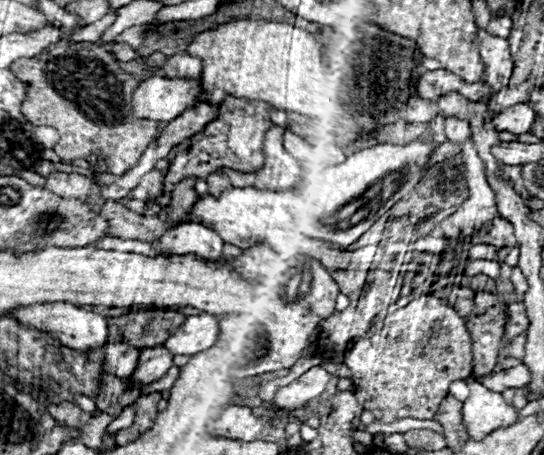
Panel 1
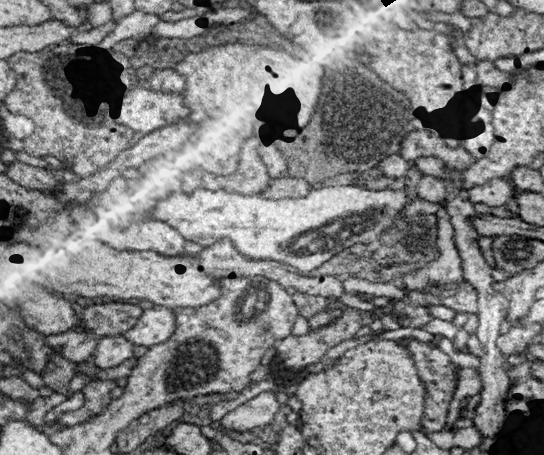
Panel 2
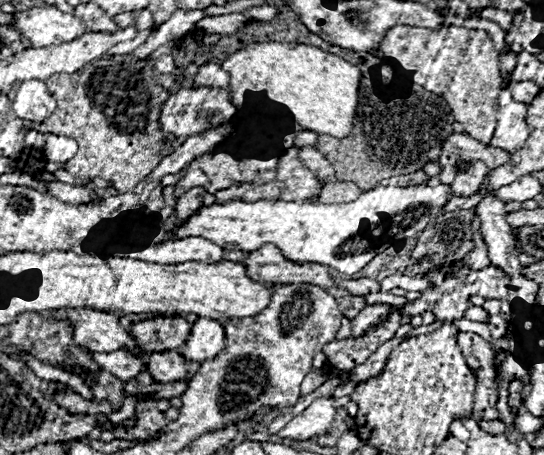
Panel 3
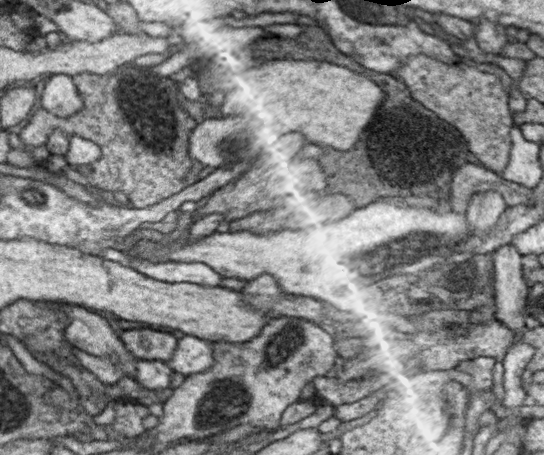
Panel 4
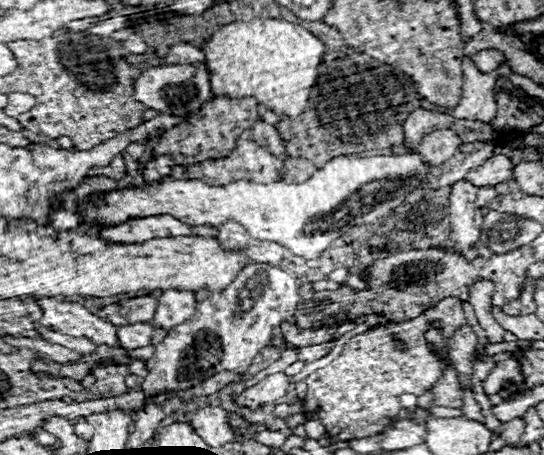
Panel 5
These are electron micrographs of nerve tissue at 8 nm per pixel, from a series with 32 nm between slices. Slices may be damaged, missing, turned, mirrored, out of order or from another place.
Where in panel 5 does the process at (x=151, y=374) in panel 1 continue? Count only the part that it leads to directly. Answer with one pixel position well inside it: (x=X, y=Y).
(x=135, y=337)

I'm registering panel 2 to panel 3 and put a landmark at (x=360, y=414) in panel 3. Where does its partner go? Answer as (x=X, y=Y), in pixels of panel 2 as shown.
(x=306, y=411)

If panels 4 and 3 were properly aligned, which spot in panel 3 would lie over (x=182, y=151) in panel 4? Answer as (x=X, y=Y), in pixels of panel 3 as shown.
(x=155, y=124)

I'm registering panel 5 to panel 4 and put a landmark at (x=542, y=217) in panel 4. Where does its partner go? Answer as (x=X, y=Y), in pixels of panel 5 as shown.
(x=499, y=149)

